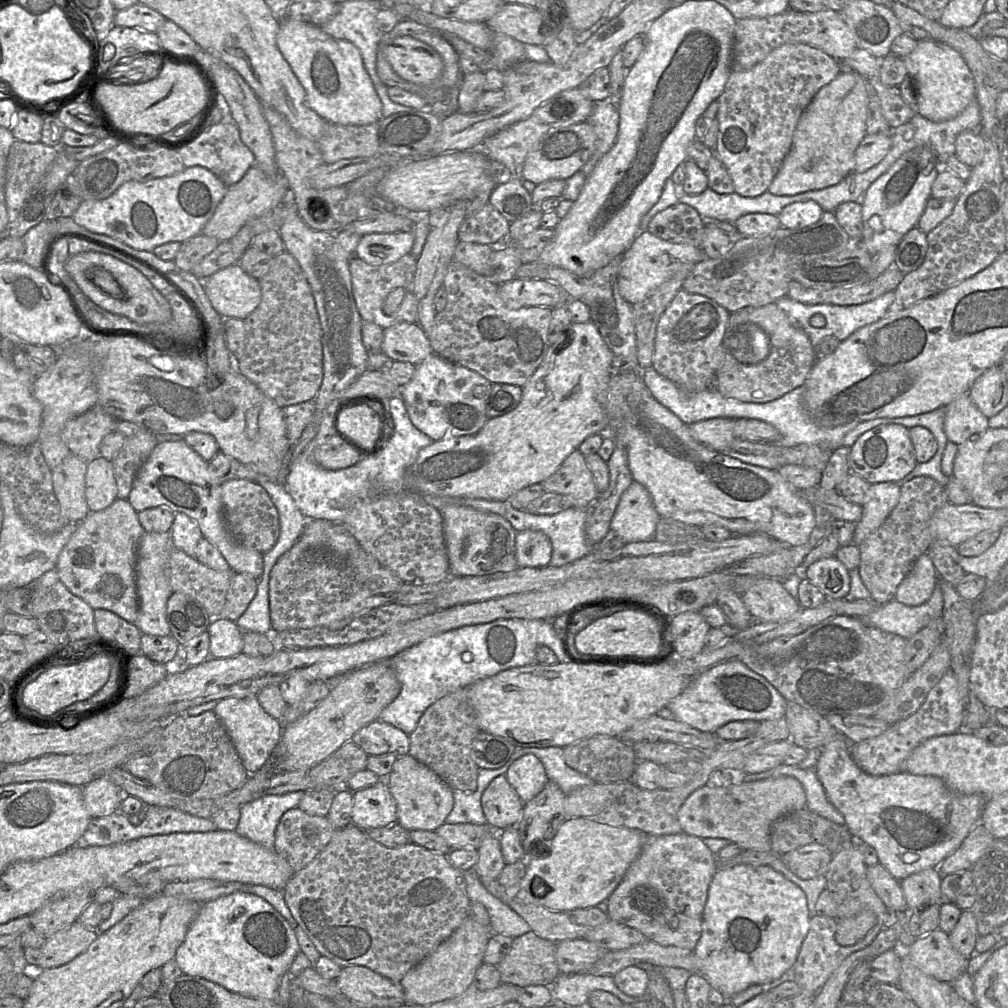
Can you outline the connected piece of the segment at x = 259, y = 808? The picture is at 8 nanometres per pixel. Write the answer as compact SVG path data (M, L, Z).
M304 791L265 795L242 805L235 831L255 843L273 849L275 832L282 815L297 807L303 795Z

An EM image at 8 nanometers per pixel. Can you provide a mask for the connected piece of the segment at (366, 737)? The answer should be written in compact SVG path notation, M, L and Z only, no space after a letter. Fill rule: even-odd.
M376 720L363 726L352 737L353 742L369 755L395 754L409 756L409 734L386 722Z

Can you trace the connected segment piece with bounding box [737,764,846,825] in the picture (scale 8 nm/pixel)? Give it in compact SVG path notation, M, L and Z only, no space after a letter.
M780 764L770 770L755 774L737 774L737 781L742 783L789 776L797 779L806 795L806 807L811 812L836 824L846 825L844 816L828 800L825 790L814 769L800 769L797 766Z

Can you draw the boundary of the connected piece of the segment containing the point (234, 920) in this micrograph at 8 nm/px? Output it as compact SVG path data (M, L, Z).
M238 891L202 903L174 961L185 975L204 978L245 997L277 1001L281 977L299 951L294 929L269 902Z

